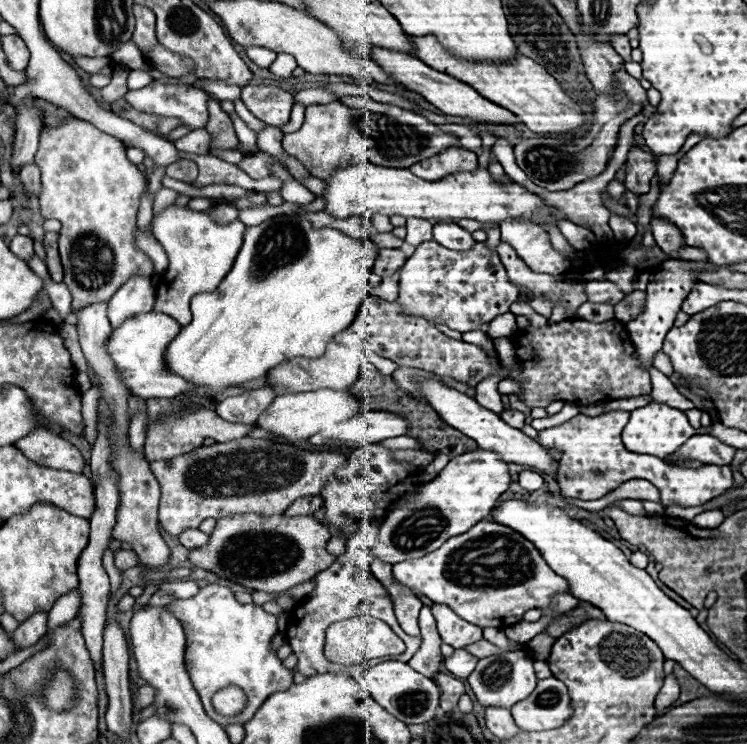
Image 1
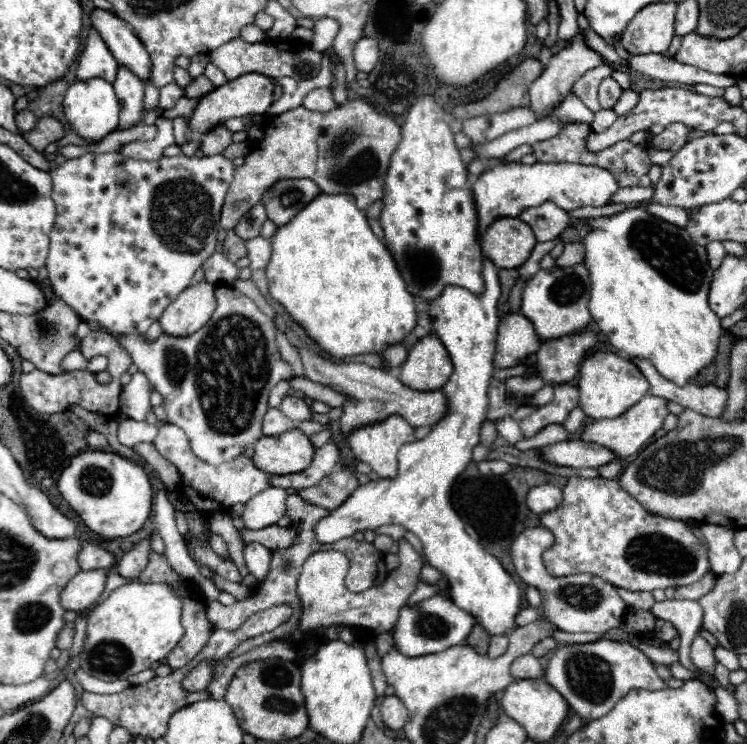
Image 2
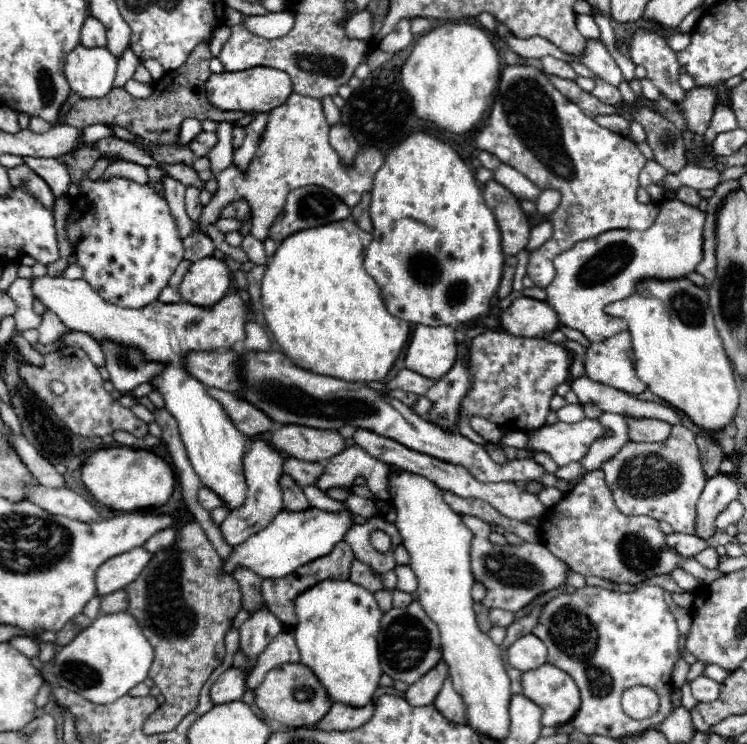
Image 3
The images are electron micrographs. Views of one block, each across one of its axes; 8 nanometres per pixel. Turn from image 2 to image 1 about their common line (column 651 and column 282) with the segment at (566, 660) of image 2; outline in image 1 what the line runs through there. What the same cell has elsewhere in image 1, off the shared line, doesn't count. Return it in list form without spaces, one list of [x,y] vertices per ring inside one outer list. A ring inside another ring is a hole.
[[[208,584],[200,588],[198,594],[192,598],[174,599],[166,606],[166,610],[180,620],[186,632],[188,674],[202,698],[206,714],[220,726],[246,724],[272,692],[286,690],[294,684],[294,672],[286,668],[272,650],[272,638],[278,632],[276,616],[268,614],[262,606],[240,604],[230,588],[220,584]],[[228,684],[240,686],[248,696],[246,708],[232,718],[216,714],[210,702],[214,692]]]

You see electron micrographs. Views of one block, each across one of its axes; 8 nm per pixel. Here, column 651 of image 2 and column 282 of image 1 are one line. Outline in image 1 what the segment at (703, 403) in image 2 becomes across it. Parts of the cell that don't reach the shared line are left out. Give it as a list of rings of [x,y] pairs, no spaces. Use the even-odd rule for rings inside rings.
[[[330,342],[326,348],[326,354],[316,358],[316,360],[308,360],[308,358],[290,358],[286,362],[282,362],[280,366],[272,368],[268,372],[268,380],[274,388],[276,394],[288,394],[288,392],[312,392],[312,390],[322,390],[322,388],[330,388],[330,390],[348,390],[356,380],[358,380],[358,370],[362,364],[362,354],[358,350],[346,348],[342,344]]]

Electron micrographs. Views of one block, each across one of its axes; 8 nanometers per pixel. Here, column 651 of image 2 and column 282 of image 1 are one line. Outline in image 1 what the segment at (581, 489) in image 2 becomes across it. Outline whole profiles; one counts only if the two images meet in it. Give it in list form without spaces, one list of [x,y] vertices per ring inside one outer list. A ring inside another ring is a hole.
[[[234,514],[216,520],[208,544],[192,548],[188,562],[196,568],[214,572],[228,578],[234,584],[250,590],[262,590],[270,594],[286,592],[298,584],[312,580],[320,570],[332,566],[334,556],[326,552],[330,530],[314,516],[262,516],[262,514]]]

